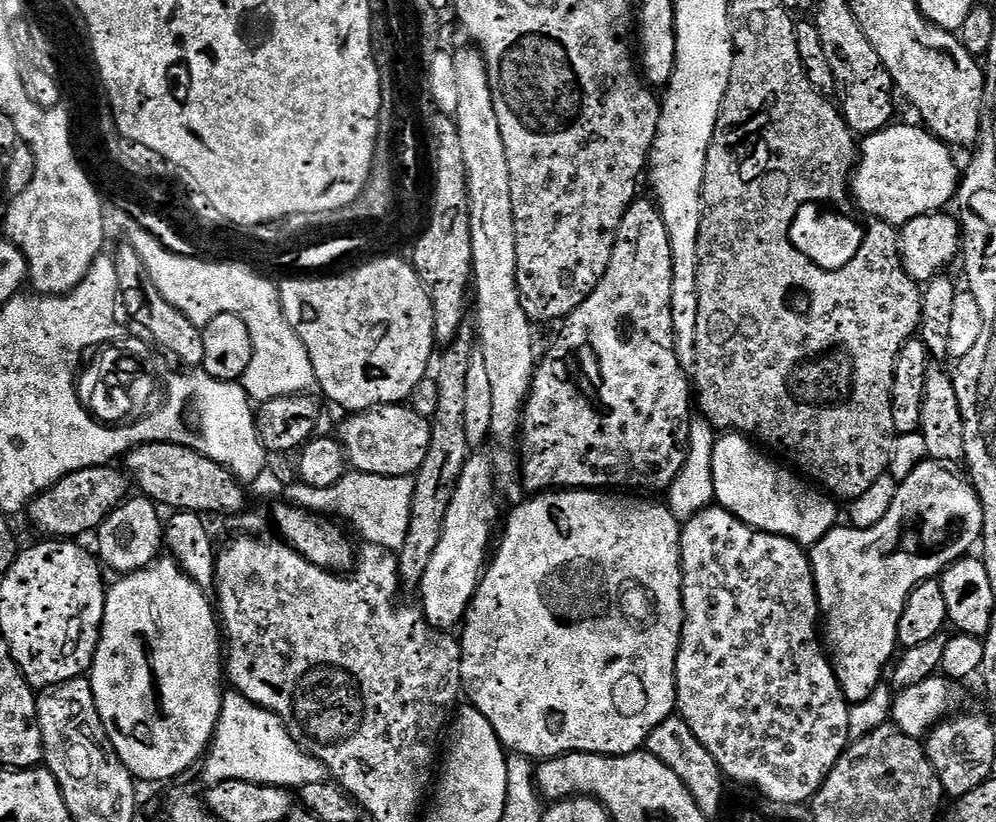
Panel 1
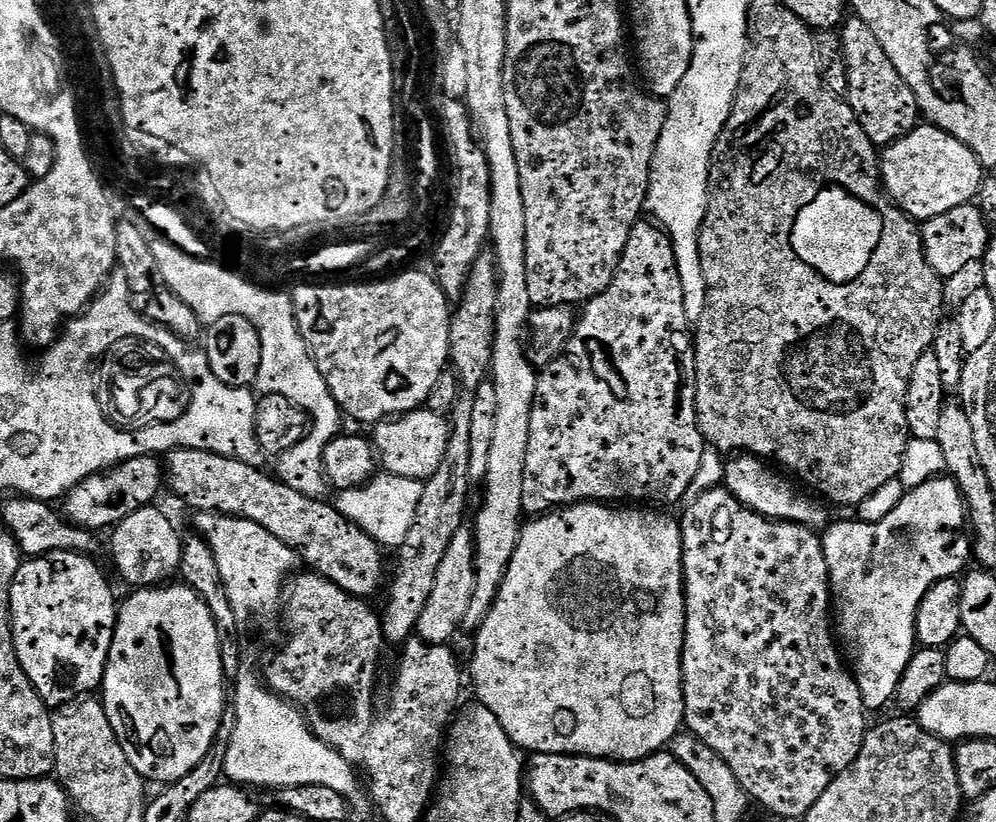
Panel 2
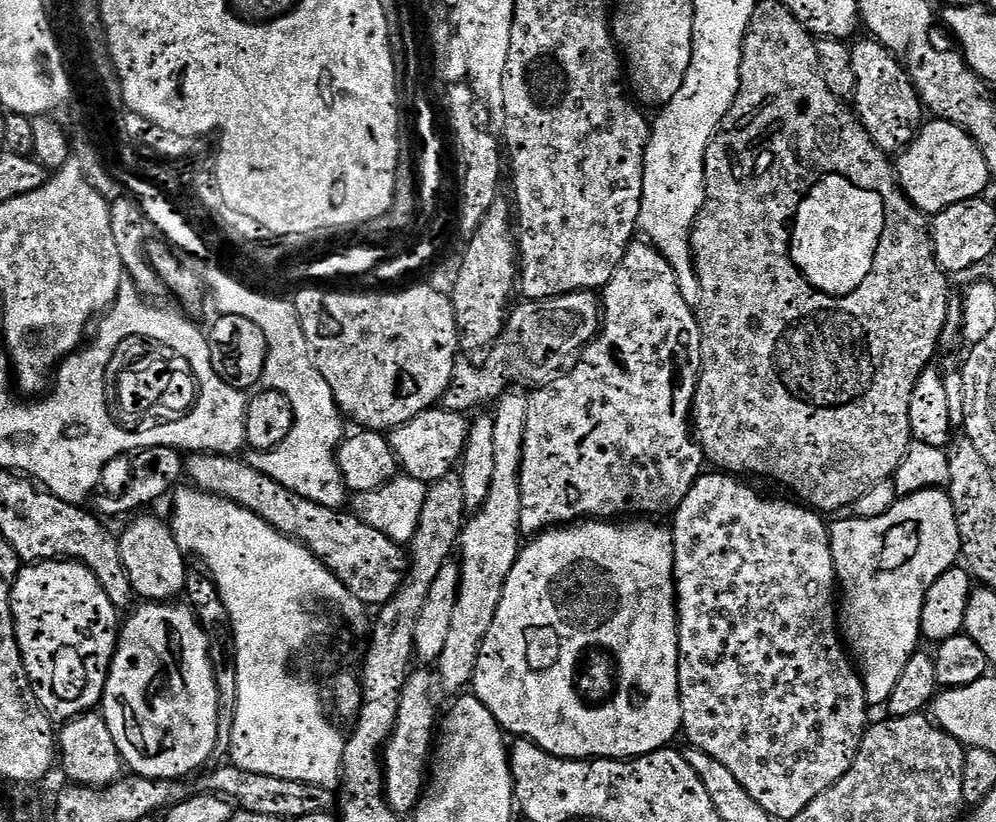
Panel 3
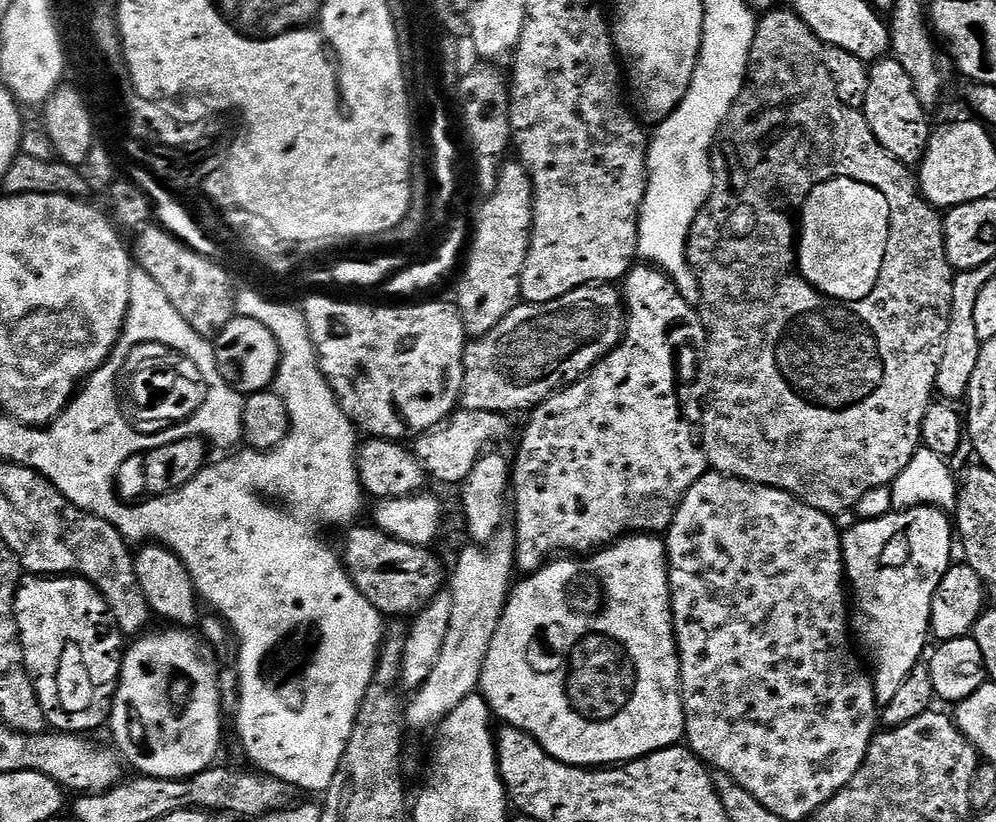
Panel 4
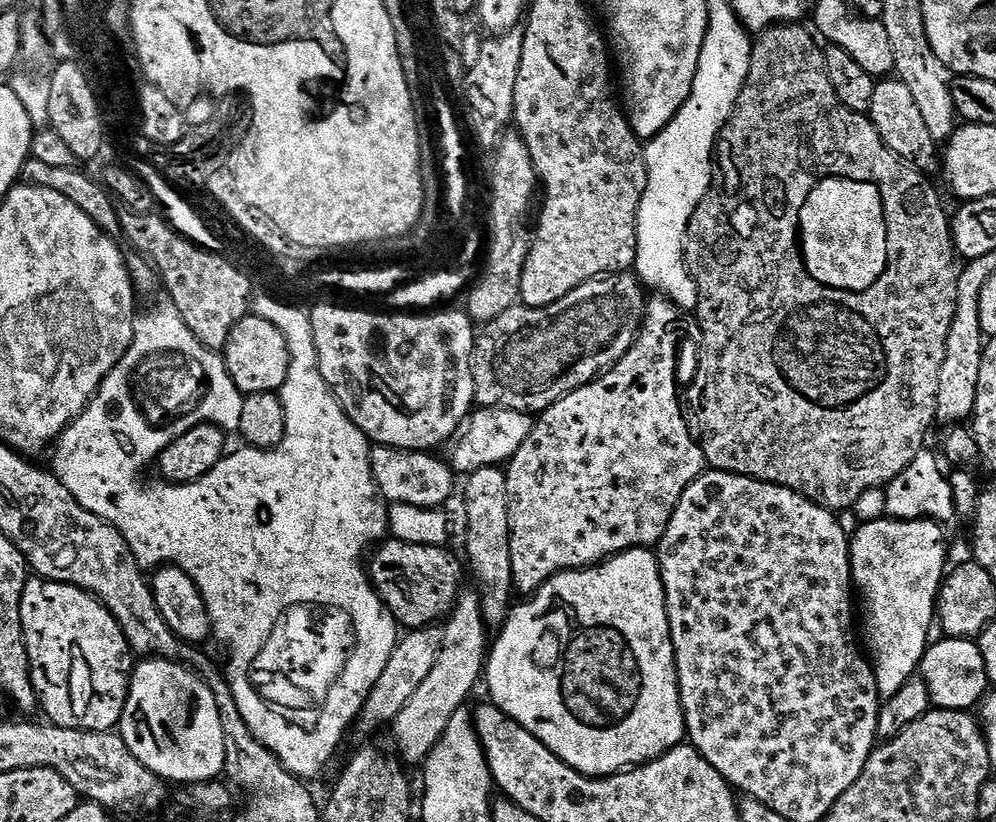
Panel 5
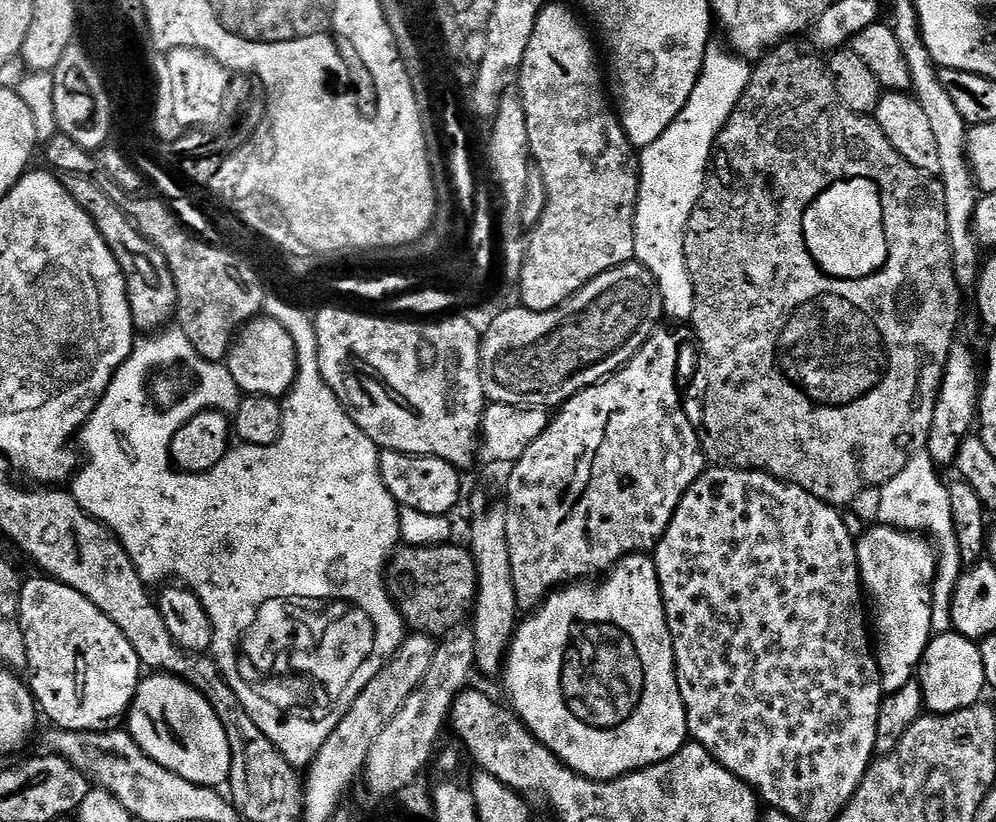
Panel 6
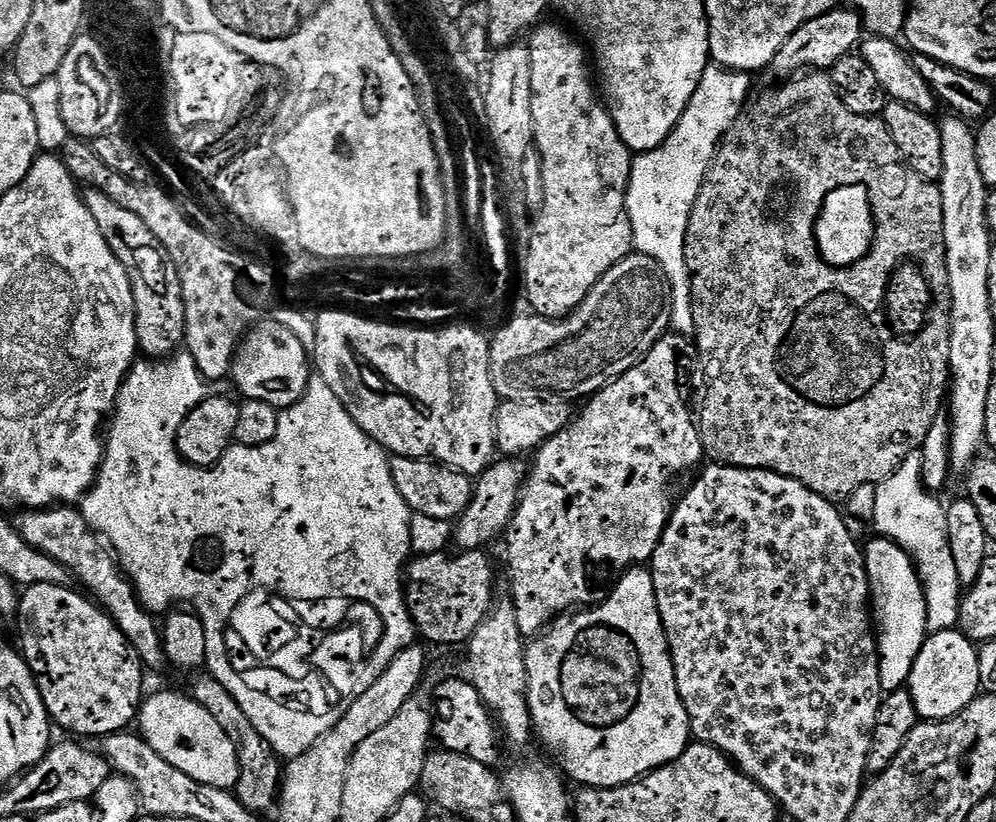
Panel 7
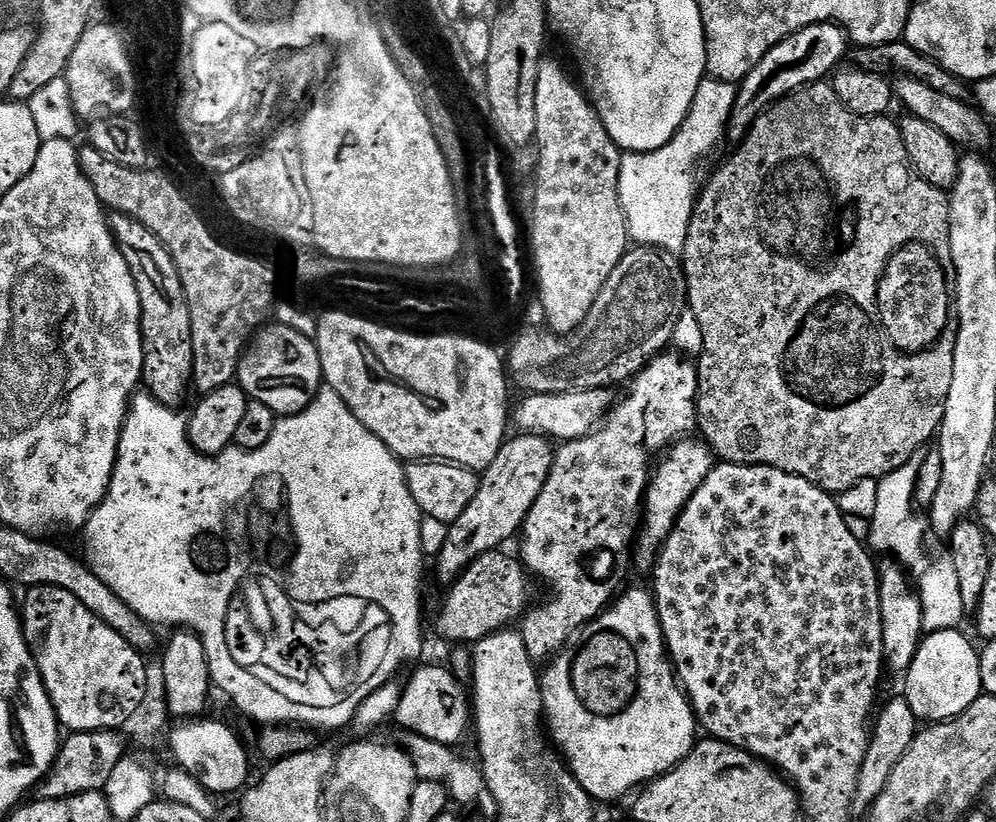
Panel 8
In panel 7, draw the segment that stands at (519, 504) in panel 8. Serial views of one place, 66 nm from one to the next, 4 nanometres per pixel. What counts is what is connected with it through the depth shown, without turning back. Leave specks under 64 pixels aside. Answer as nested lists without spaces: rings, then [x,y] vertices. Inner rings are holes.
[[[500,458],[475,481],[472,500],[464,508],[464,513],[454,524],[454,544],[460,550],[480,550],[496,535],[503,533],[512,521],[516,503],[520,501],[520,489],[526,479],[526,464],[520,458]]]

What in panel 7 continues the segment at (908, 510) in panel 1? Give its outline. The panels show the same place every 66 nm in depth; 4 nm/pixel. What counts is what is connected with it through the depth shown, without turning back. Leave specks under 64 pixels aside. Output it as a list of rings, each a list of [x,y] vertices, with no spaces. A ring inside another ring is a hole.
[[[873,538],[864,548],[876,648],[880,652],[880,687],[885,693],[905,687],[926,637],[927,610],[923,582],[908,552],[890,540]]]

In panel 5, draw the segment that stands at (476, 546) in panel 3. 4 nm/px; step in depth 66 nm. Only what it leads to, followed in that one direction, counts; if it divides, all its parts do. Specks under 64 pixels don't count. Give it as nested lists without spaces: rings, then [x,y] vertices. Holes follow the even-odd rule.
[[[465,591],[461,595],[456,602],[456,607],[452,610],[451,616],[447,617],[442,631],[444,634],[442,650],[438,650],[438,662],[434,662],[434,670],[430,670],[430,678],[426,678],[426,682],[422,682],[422,686],[418,686],[414,698],[410,698],[410,702],[406,702],[406,706],[402,706],[398,718],[393,720],[390,725],[390,731],[396,735],[397,750],[395,749],[395,751],[405,765],[416,763],[416,765],[419,765],[427,760],[430,750],[436,745],[438,738],[442,738],[442,734],[452,720],[454,713],[469,703],[467,701],[468,695],[475,690],[476,683],[479,680],[481,683],[486,672],[486,657],[490,651],[490,636],[488,640],[490,629],[484,622],[484,615],[480,609],[480,597],[475,591]]]

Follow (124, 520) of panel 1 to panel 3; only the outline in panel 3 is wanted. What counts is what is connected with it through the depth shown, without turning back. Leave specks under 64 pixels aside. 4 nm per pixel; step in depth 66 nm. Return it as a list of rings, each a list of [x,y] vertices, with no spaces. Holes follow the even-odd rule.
[[[137,515],[135,517],[137,520],[134,521],[124,533],[121,531],[118,536],[120,541],[120,553],[124,555],[124,565],[126,566],[128,577],[132,583],[133,593],[135,593],[141,601],[154,604],[175,601],[177,598],[185,595],[188,587],[190,565],[187,564],[189,561],[186,559],[186,553],[178,546],[171,527],[169,527],[165,521],[163,524],[156,516],[139,516],[140,515]]]

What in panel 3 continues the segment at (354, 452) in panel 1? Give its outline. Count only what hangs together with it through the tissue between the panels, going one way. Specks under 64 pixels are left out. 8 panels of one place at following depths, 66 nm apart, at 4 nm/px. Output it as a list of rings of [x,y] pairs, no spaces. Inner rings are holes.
[[[443,406],[429,409],[401,428],[391,429],[390,443],[397,465],[403,475],[413,476],[423,484],[431,485],[449,475],[461,463],[464,448],[468,445],[469,429],[470,420],[465,413],[453,412]]]

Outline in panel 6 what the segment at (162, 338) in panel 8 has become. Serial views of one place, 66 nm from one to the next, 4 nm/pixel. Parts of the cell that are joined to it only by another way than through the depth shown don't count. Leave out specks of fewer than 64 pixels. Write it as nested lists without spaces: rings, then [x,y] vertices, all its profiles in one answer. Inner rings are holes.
[[[64,176],[66,190],[90,214],[94,226],[98,226],[98,234],[110,246],[114,258],[124,275],[128,301],[130,302],[130,314],[132,326],[140,334],[156,334],[165,326],[173,323],[176,315],[176,303],[178,302],[178,290],[174,286],[174,274],[170,274],[170,266],[158,246],[150,242],[136,228],[136,224],[130,216],[120,209],[118,202],[102,190],[100,180],[90,176]]]

